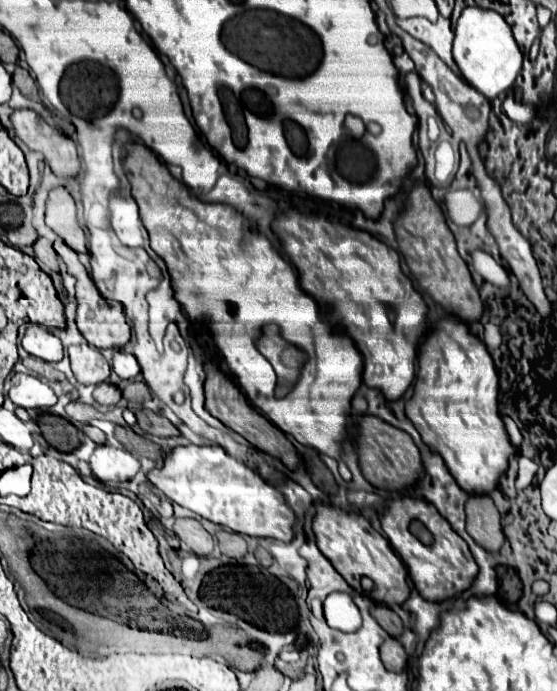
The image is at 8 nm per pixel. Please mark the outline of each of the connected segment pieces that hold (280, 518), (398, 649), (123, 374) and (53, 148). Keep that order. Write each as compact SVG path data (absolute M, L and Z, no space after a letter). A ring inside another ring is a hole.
M189 445L177 447L161 469L149 473L149 483L165 493L173 503L191 509L193 513L241 535L279 539L289 543L293 539L295 513L285 503L285 497L271 487L259 473L229 457L217 445ZM203 511L209 511L203 515Z
M389 637L387 643L381 645L381 661L383 661L383 665L385 665L387 671L395 671L395 673L405 671L405 667L407 667L407 655L405 655L403 645L397 639Z
M115 351L115 355L113 355L113 371L121 379L135 379L141 373L141 367L139 367L137 359L131 353Z
M29 109L13 111L11 121L13 121L17 137L29 149L43 153L49 165L55 165L55 163L63 165L63 167L51 167L51 171L57 177L71 179L79 175L81 163L79 163L77 147L69 137L65 137L55 127L47 125L35 111L29 111Z

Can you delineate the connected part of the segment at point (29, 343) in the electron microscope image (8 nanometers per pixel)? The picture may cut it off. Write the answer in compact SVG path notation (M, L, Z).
M57 335L53 337L23 337L23 347L29 355L39 357L43 361L61 361L63 345Z

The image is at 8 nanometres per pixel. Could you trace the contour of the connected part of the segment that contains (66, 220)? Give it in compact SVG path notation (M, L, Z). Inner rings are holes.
M57 187L49 193L45 221L73 251L87 253L87 239L83 227L77 223L75 201L63 187Z

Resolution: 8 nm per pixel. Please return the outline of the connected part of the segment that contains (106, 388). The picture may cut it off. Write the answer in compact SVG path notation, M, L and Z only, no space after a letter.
M99 383L99 385L95 387L95 391L93 391L93 397L95 397L95 401L97 401L99 405L109 405L109 407L113 407L113 405L119 403L121 391L119 391L115 385L111 385L111 383Z

